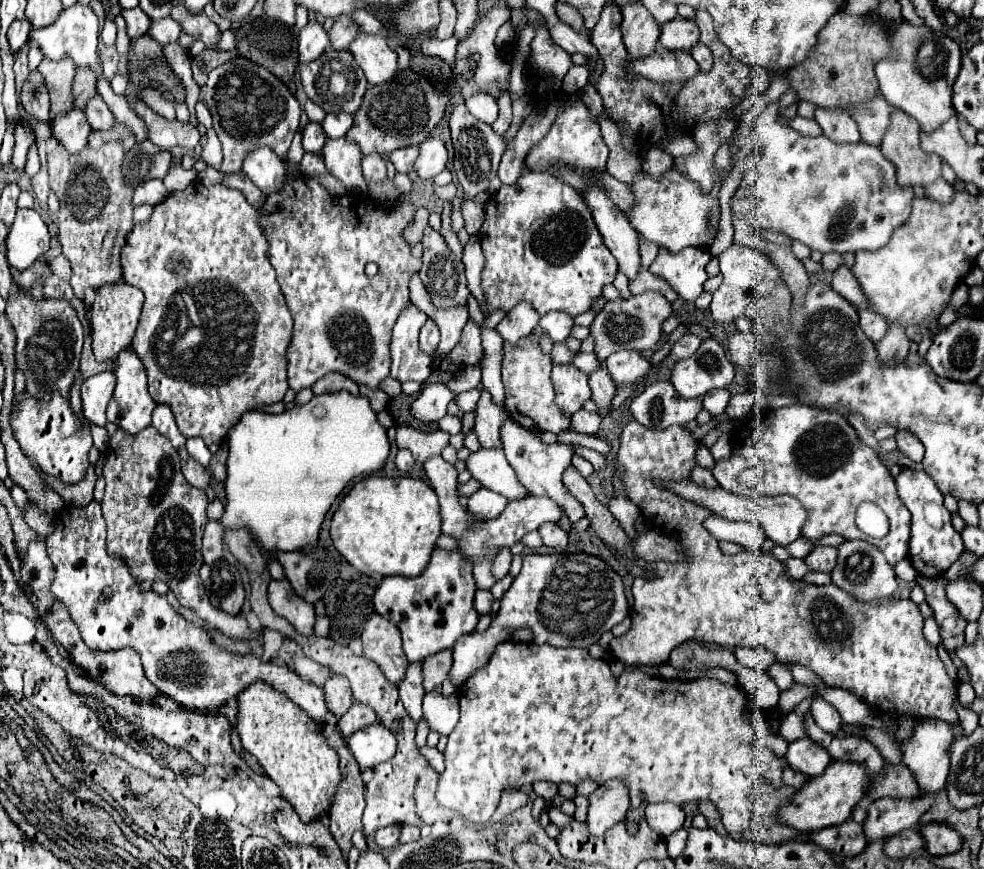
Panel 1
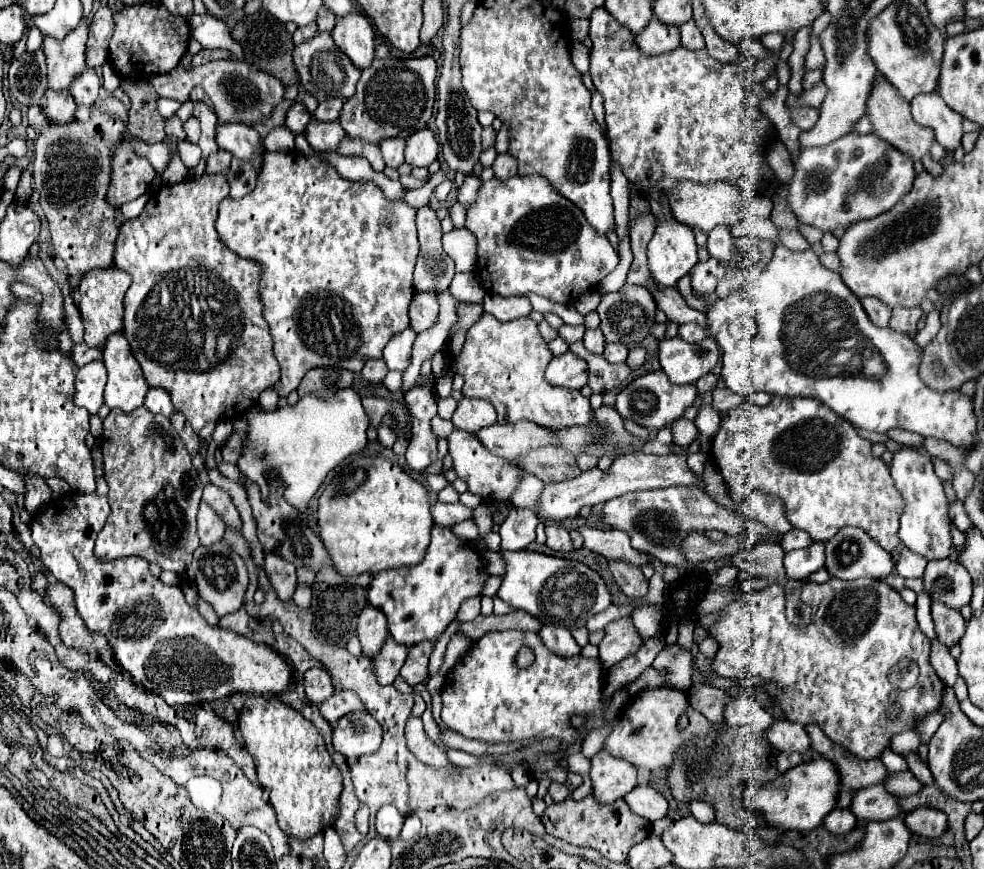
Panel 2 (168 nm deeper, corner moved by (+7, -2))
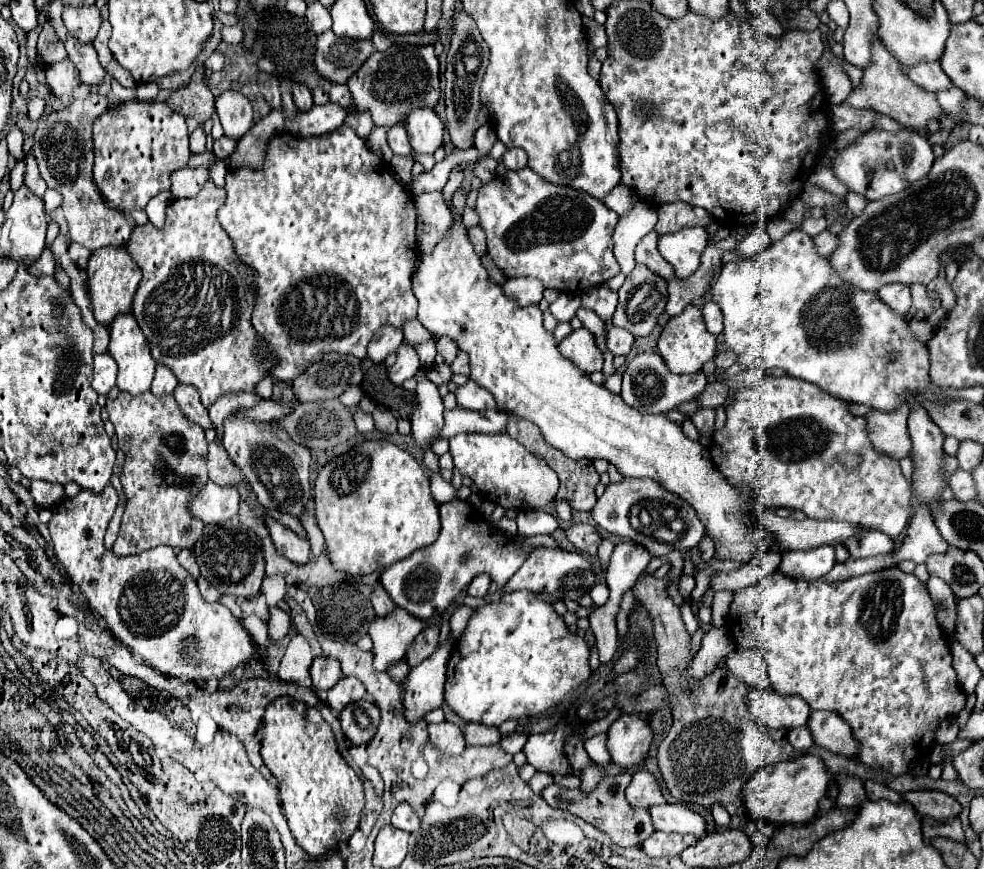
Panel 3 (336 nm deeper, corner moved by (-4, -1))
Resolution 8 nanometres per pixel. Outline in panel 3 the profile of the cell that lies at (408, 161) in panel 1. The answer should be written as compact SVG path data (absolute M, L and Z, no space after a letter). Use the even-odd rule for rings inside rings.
M396 123L388 129L388 145L396 155L410 155L412 153L404 123Z

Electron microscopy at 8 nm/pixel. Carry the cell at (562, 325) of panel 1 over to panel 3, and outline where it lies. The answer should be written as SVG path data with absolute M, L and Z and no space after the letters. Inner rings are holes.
M560 293L560 297L550 305L550 311L552 315L558 319L558 321L570 321L578 307L580 307L580 297L574 295L574 293Z

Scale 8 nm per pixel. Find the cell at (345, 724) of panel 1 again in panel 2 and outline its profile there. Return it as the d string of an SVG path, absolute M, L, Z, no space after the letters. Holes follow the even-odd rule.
M335 692L335 696L331 696L331 700L327 700L327 702L323 702L319 706L319 710L321 710L321 716L331 726L335 726L339 722L339 718L343 718L351 712L361 712L365 708L363 708L363 702L355 696L355 692Z

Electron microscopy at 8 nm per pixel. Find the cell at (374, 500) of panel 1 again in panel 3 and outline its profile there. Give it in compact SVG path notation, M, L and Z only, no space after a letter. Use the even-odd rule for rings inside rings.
M390 441L356 443L350 451L330 459L314 481L314 515L322 529L334 569L350 575L368 575L390 567L420 547L430 545L440 531L438 505L430 495L430 481L418 461Z

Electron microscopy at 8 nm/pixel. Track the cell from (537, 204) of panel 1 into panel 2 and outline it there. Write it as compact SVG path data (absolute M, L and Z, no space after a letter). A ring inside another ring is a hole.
M537 174L513 176L509 180L491 178L483 182L477 202L467 210L465 228L475 234L479 246L475 274L485 292L499 296L533 292L555 304L573 304L581 294L595 290L619 264L619 256L611 248L609 240L603 240L595 230L591 230L583 212Z

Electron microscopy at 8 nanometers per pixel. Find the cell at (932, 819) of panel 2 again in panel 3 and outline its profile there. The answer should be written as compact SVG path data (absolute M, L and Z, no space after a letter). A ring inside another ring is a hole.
M908 791L902 795L904 801L912 803L912 807L922 817L930 817L936 821L946 821L948 817L956 817L960 813L960 803L942 791Z

